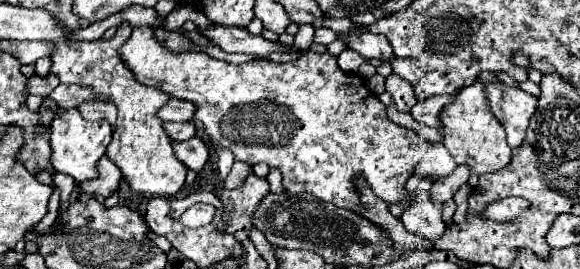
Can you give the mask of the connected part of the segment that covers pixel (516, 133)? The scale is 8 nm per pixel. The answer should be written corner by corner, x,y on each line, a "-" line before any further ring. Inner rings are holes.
486,84
486,92
494,116
508,134
508,146
520,146
520,142
524,142
528,122
536,112
536,96
504,84

